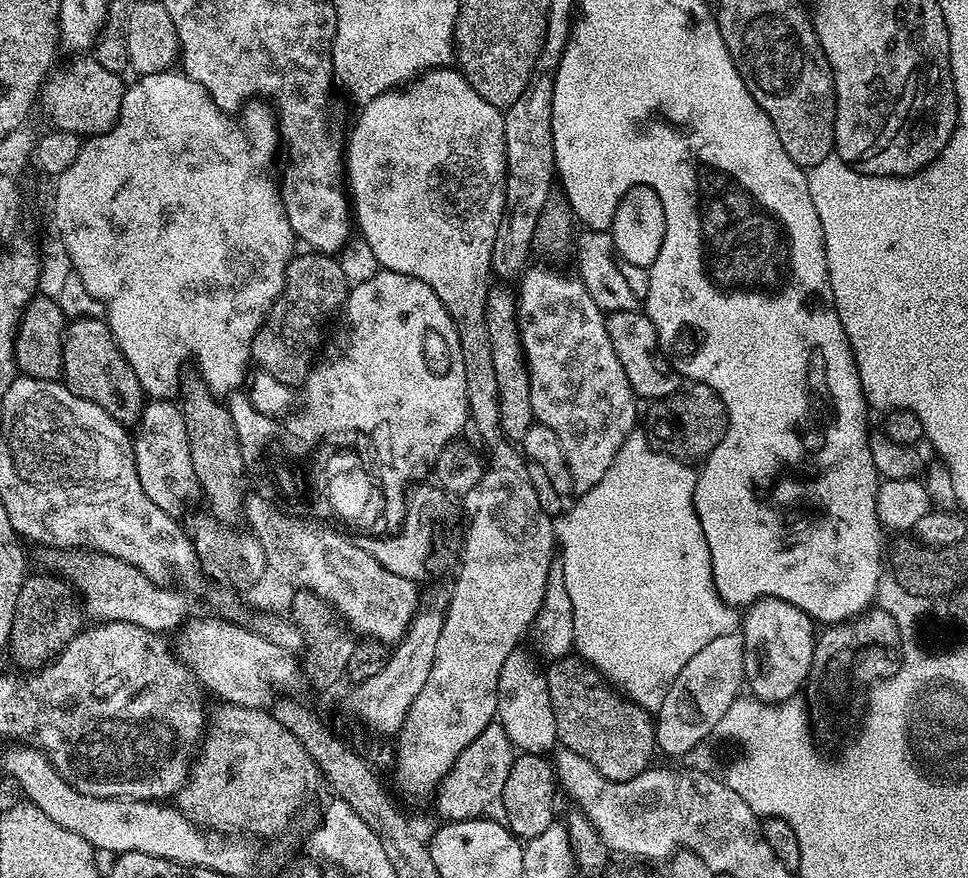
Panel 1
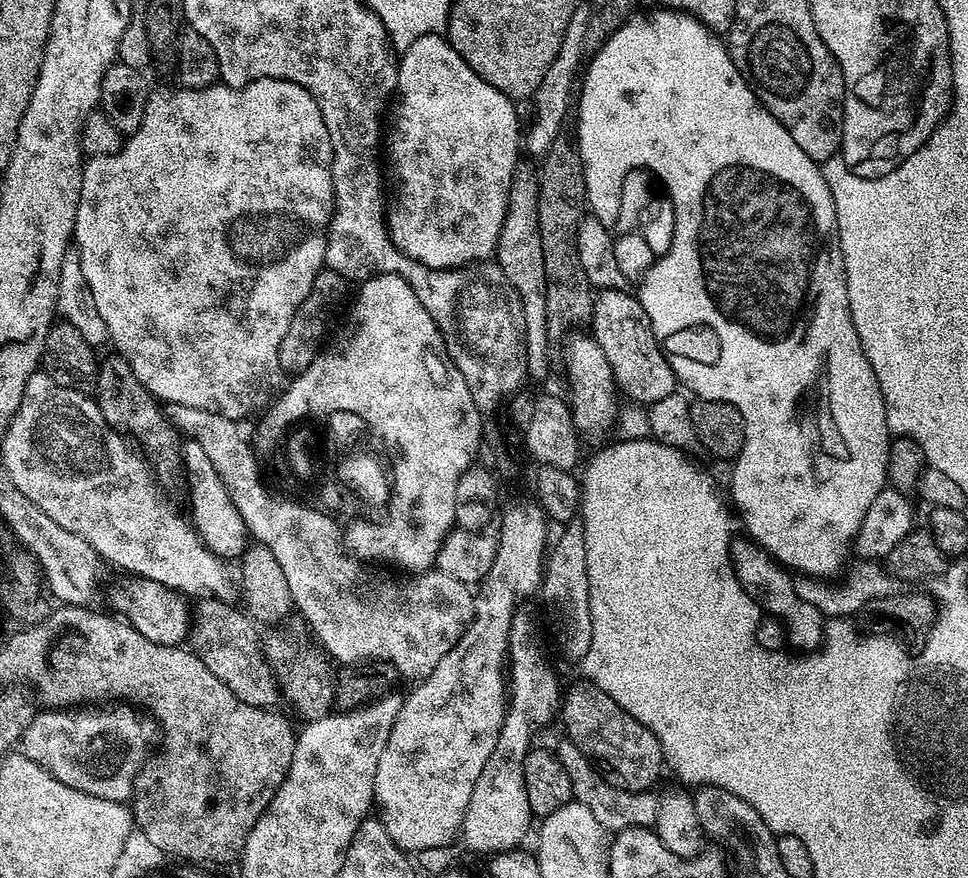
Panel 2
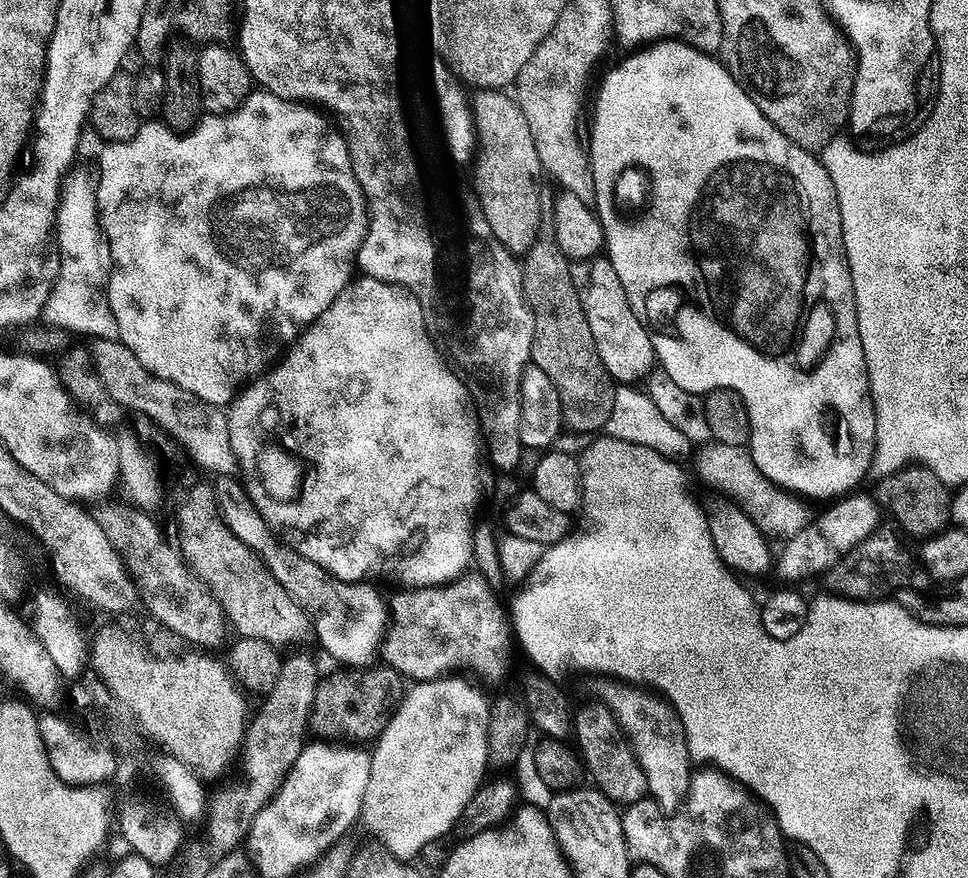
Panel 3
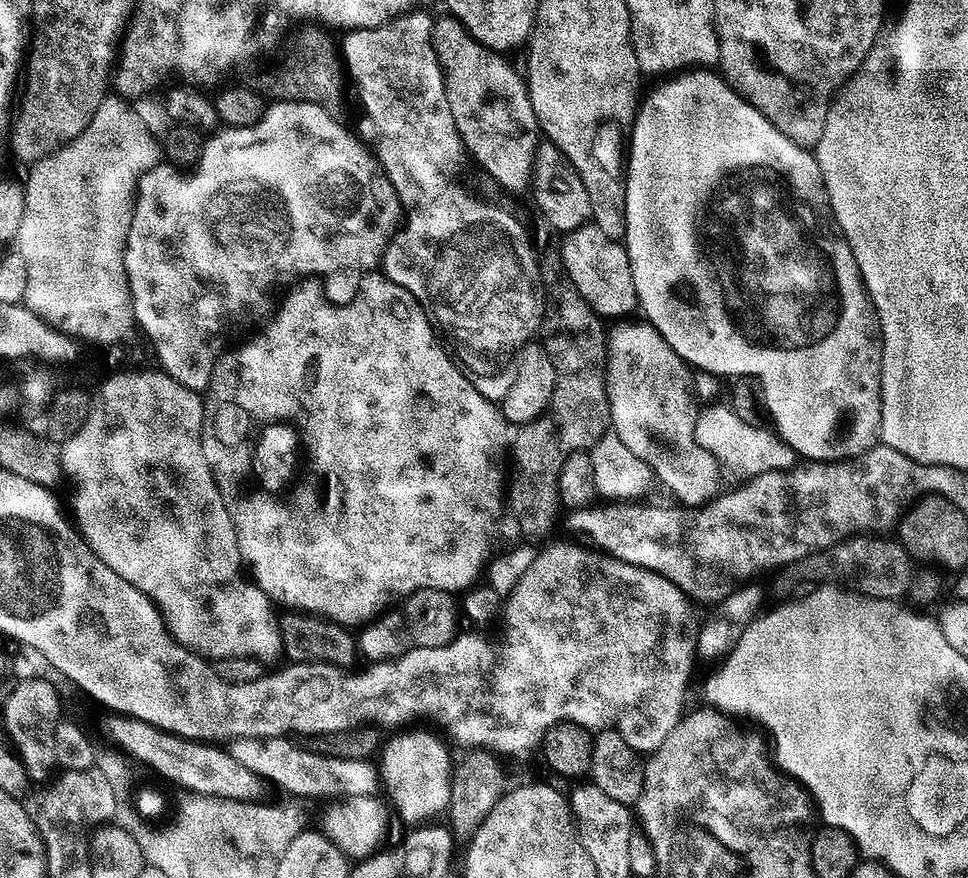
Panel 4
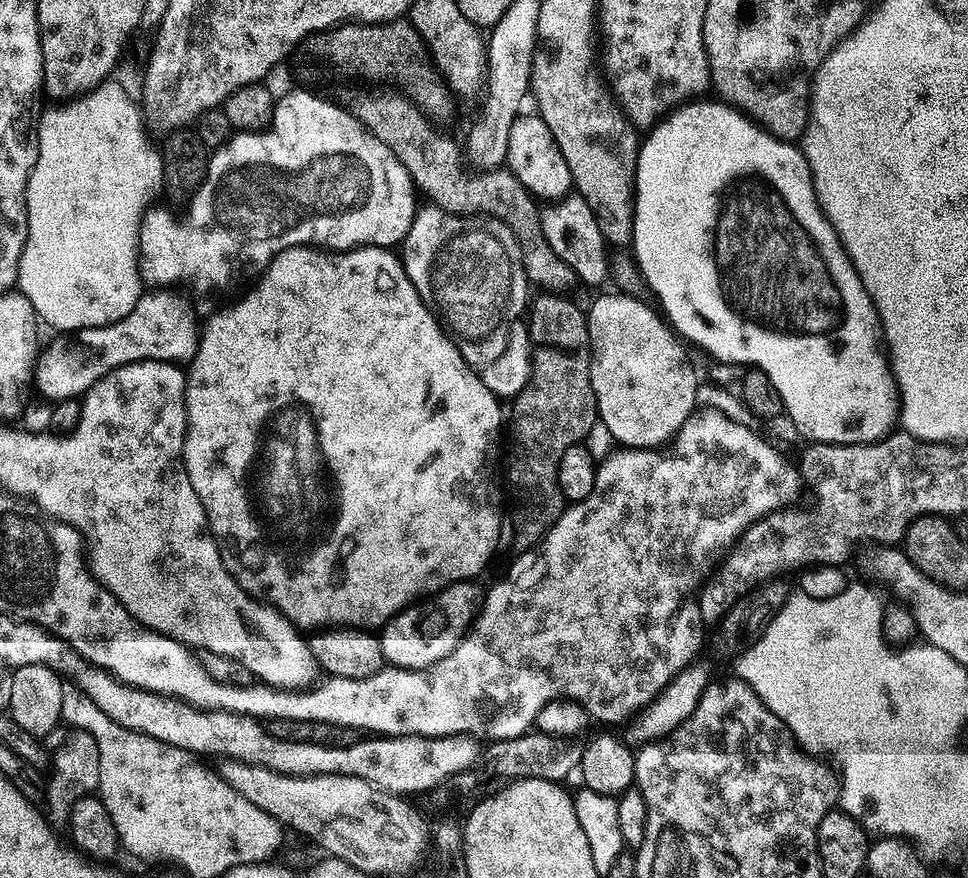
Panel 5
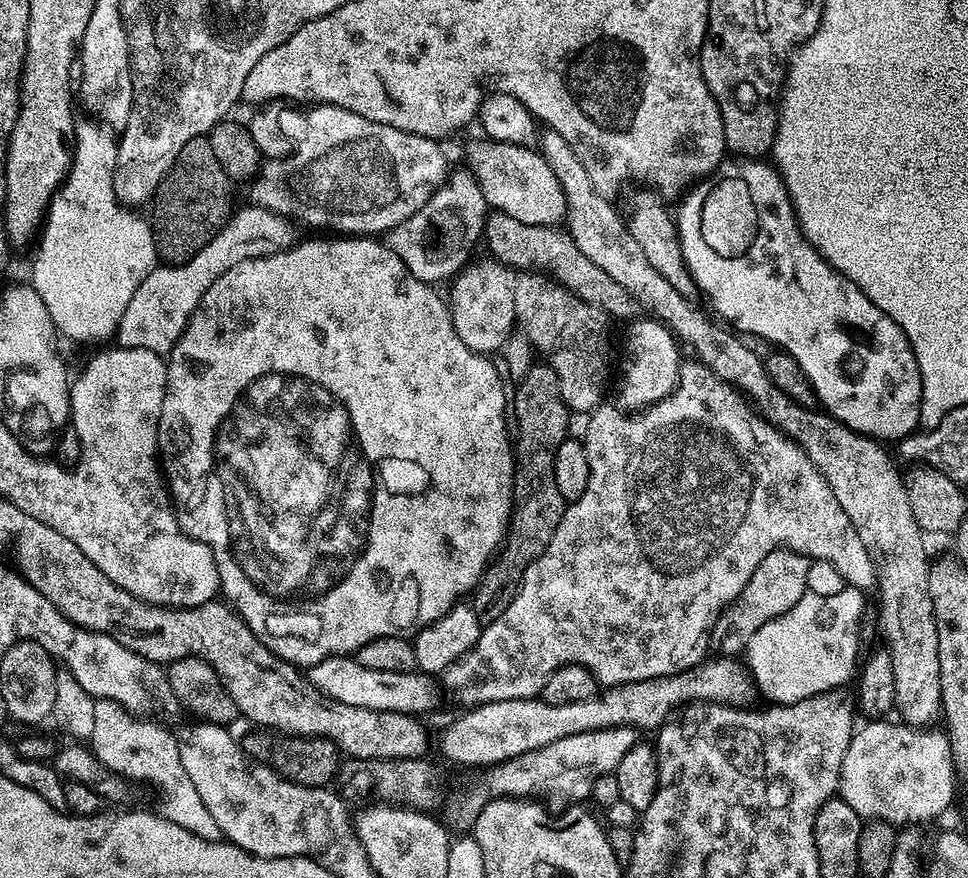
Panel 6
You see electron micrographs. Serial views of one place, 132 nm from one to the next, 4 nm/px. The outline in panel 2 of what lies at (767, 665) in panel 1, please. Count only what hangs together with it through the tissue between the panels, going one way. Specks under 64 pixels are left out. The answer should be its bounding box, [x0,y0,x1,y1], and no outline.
[729,537,826,651]

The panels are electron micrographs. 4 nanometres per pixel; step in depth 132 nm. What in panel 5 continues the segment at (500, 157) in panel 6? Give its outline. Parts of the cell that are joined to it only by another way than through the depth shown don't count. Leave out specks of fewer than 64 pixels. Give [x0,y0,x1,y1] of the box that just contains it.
[539,194,610,284]

